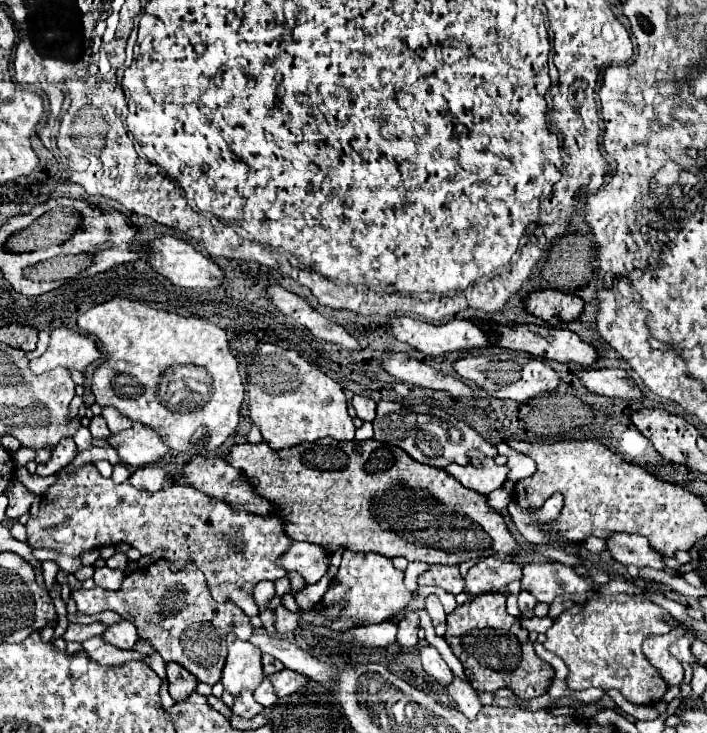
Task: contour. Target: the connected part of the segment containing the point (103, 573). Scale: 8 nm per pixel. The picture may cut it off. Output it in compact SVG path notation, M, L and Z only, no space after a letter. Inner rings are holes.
M102 567L102 569L96 569L96 573L94 573L96 587L108 589L108 591L120 589L120 581L124 581L124 571L114 571L114 569Z

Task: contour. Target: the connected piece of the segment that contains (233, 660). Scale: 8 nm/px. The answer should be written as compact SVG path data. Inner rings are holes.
M228 633L226 641L228 641L228 659L222 673L224 689L228 689L234 697L238 697L242 689L254 691L264 679L260 649L250 645L250 641L240 641L234 633Z

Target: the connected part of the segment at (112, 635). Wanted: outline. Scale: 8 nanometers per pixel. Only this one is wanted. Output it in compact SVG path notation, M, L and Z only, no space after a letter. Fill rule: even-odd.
M118 621L104 631L104 641L118 649L132 649L138 641L138 631L130 621Z

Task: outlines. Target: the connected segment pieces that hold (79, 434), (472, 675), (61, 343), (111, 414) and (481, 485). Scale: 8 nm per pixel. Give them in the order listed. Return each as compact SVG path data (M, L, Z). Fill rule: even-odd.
M80 427L80 429L76 431L74 441L76 441L76 445L78 445L78 449L80 449L80 451L90 449L90 447L92 447L92 435L90 435L88 427Z
M484 593L456 607L448 615L444 639L462 663L466 679L476 691L498 691L506 687L520 699L532 699L548 693L554 669L536 655L528 639L528 631L520 621L508 615L504 593Z
M54 329L52 331L52 339L48 345L48 351L40 357L30 361L30 369L32 373L40 375L46 373L58 365L66 367L66 369L76 369L76 371L86 371L88 365L92 365L94 361L100 361L102 353L98 351L96 343L72 329Z
M106 407L104 413L102 413L102 417L106 419L108 429L110 429L112 433L118 433L118 431L124 431L124 429L130 429L130 427L132 427L132 421L130 421L128 417L124 417L118 409Z
M470 453L470 465L462 467L462 465L448 465L446 471L448 475L456 477L456 481L460 481L466 489L472 489L472 491L478 491L482 495L490 495L494 489L502 487L502 483L506 481L506 475L508 475L508 467L502 467L502 465L496 465L492 459L484 459L484 455L480 453ZM472 459L480 459L480 467L474 467L472 465Z

